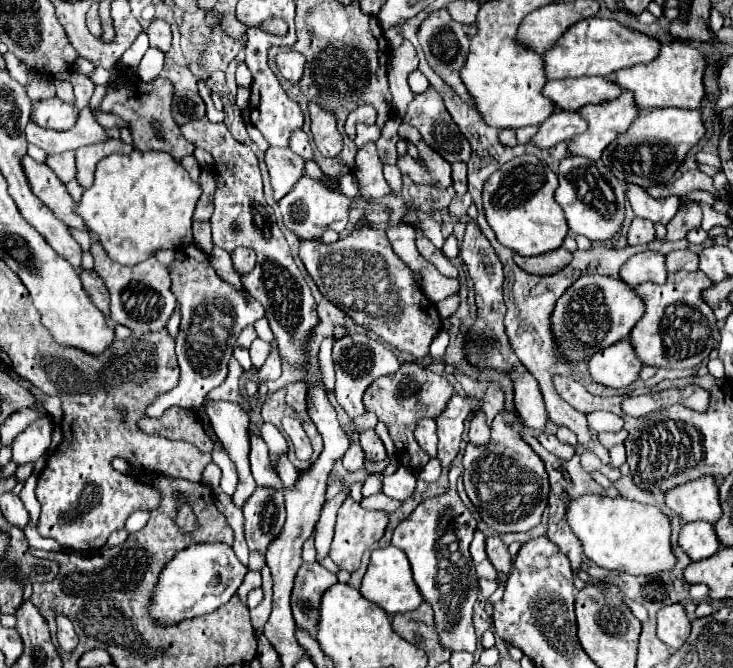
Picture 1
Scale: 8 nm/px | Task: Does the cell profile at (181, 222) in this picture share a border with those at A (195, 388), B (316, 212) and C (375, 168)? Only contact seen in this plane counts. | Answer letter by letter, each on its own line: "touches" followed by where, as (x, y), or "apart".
A: touches (185, 245)
B: apart
C: apart

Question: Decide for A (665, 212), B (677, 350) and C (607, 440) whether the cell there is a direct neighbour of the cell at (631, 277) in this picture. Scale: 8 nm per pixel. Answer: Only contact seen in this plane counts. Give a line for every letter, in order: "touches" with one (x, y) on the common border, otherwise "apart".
A: apart
B: touches (653, 282)
C: apart

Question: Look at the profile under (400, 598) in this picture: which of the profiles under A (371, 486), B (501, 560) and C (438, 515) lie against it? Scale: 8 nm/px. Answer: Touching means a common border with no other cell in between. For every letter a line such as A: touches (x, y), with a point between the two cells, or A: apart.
A: apart
B: apart
C: touches (410, 569)

